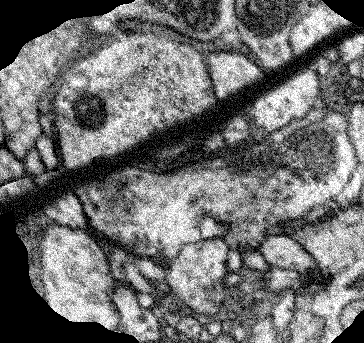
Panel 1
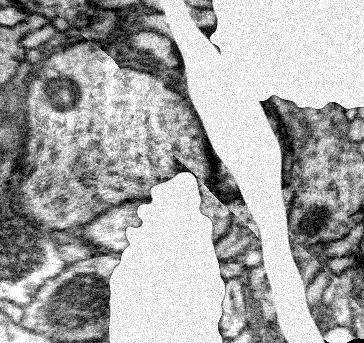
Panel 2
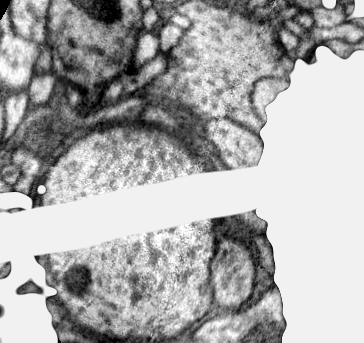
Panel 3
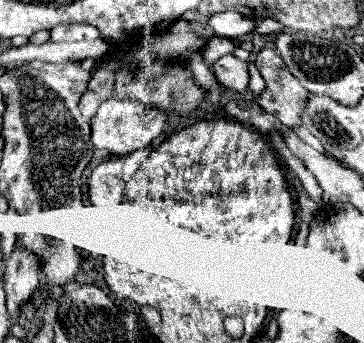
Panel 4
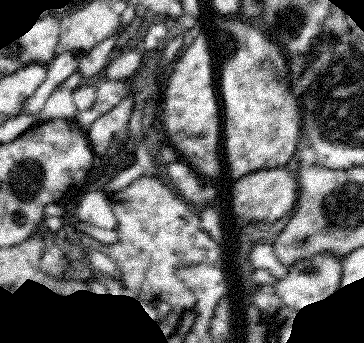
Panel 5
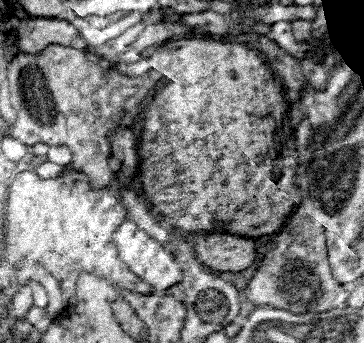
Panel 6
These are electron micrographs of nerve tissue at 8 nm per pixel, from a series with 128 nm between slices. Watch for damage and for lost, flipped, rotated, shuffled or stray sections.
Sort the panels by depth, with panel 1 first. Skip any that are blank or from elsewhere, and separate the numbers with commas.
1, 2, 5, 3, 6, 4

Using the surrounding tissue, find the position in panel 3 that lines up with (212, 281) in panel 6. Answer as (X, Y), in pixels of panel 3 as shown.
(258, 257)

